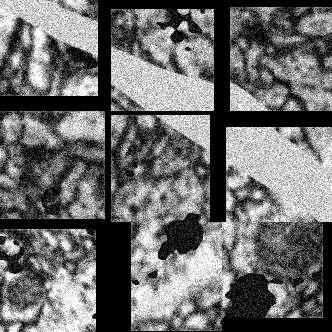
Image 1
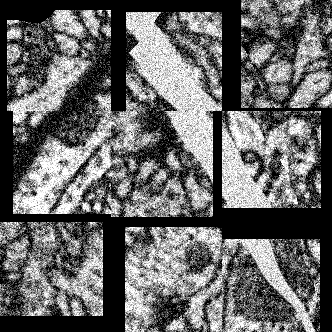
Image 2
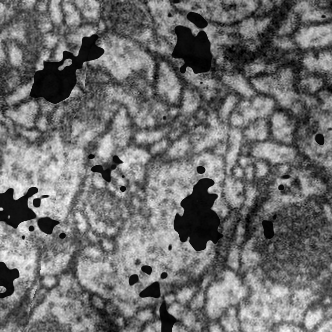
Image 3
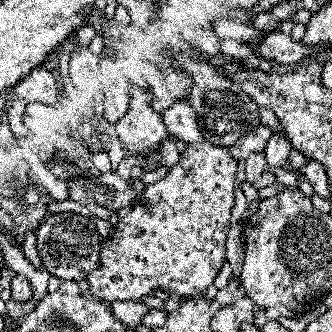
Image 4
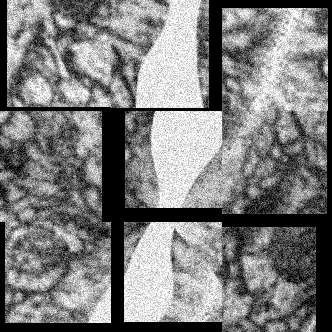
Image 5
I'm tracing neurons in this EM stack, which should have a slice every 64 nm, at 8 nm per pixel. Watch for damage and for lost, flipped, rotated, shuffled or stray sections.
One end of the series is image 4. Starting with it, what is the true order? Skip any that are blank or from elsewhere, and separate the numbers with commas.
4, 5, 1, 3, 2

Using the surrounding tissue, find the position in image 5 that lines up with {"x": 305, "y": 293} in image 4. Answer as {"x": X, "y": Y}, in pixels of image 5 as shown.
{"x": 299, "y": 288}

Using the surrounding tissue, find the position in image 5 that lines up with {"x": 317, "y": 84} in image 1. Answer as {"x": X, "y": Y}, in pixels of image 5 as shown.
{"x": 310, "y": 102}

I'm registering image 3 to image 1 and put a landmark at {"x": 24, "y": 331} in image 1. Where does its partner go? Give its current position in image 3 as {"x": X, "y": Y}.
{"x": 60, "y": 283}

